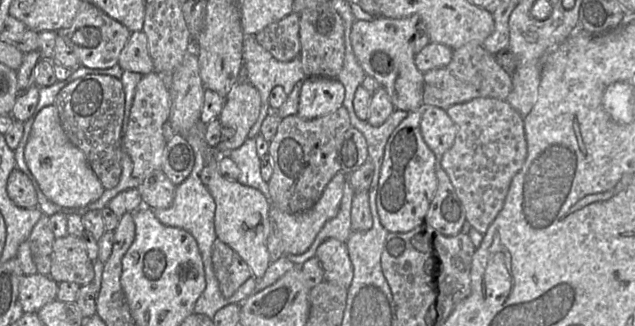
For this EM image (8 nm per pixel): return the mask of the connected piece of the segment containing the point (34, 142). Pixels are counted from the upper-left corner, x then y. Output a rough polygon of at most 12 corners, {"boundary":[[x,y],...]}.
{"boundary":[[55,105],[24,157],[44,195],[82,207],[105,191]]}

